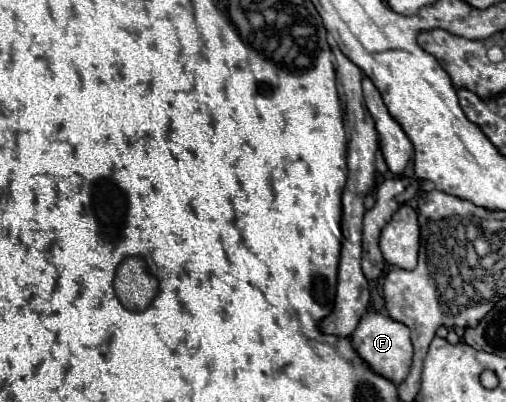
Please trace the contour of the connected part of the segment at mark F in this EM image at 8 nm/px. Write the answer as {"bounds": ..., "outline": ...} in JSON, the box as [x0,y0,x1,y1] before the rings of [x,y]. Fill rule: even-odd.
{"bounds":[352,309,412,385],"outline":[[[368,309],[364,317],[360,319],[356,331],[352,333],[354,349],[360,353],[360,357],[380,375],[394,381],[396,385],[402,383],[410,371],[412,365],[412,343],[410,343],[410,329],[404,323],[398,323],[390,319],[388,315],[382,315],[374,309]]]}

